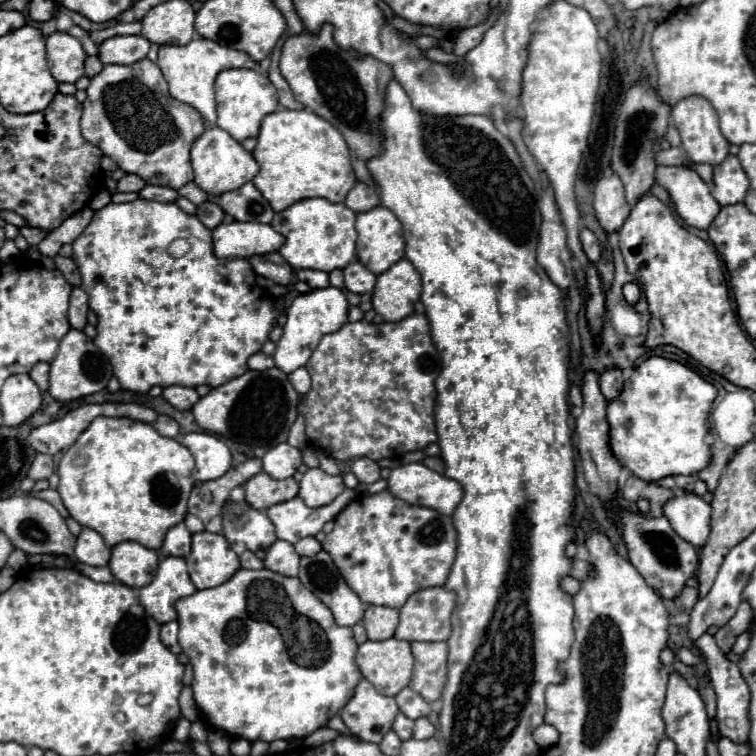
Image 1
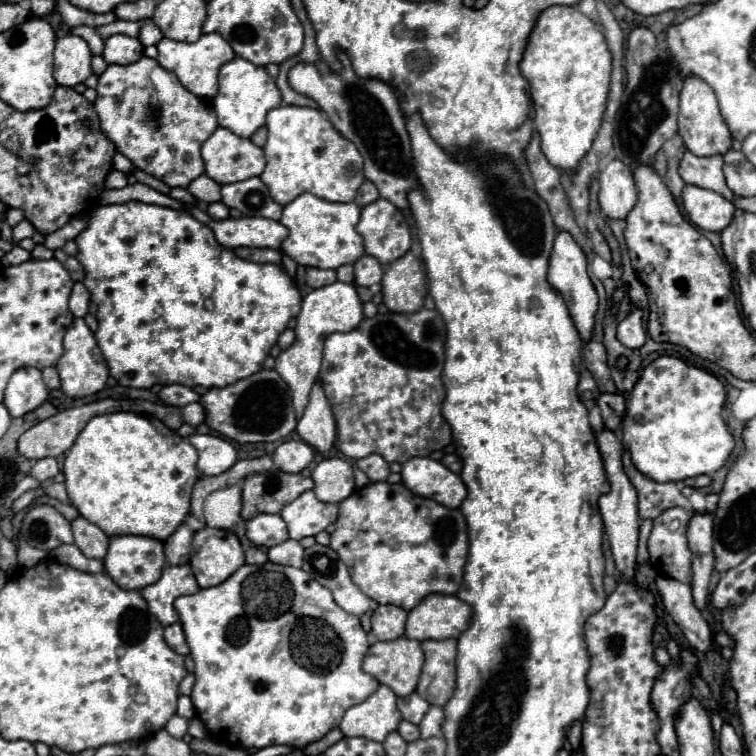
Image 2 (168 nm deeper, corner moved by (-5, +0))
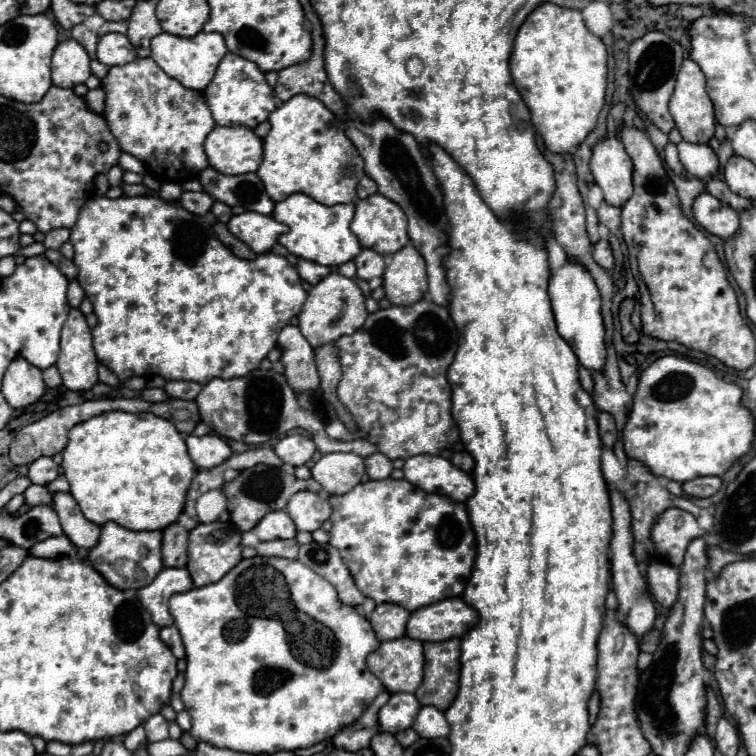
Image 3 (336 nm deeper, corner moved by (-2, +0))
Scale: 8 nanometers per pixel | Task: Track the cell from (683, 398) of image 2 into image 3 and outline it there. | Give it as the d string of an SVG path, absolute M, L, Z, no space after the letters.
M662 356L640 374L634 404L622 432L624 450L630 458L648 466L654 476L676 480L680 484L698 476L722 476L752 448L754 440L754 418L744 406L740 406L740 398L742 390L714 370L686 358Z

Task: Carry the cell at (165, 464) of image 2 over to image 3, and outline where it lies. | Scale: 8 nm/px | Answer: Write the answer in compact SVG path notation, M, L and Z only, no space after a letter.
M106 412L80 422L70 430L70 442L62 456L62 470L70 484L72 498L78 502L82 514L98 526L116 522L128 530L164 530L174 524L184 510L186 492L196 474L196 466L188 456L180 432L172 422L150 412Z

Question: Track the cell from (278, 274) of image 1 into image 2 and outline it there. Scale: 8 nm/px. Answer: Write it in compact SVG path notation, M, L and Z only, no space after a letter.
M235 248L233 250L239 258L261 262L261 264L281 264L281 252L271 248Z

